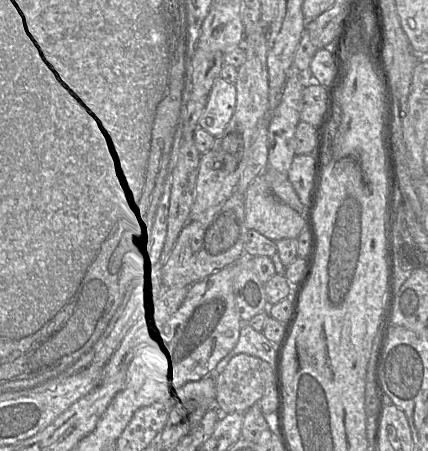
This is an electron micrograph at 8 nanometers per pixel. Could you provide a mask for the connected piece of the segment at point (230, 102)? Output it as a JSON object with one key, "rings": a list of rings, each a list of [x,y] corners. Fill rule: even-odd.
{"rings":[[[220,76],[215,78],[205,108],[198,120],[198,126],[215,138],[221,136],[234,113],[235,103],[235,85]]]}

